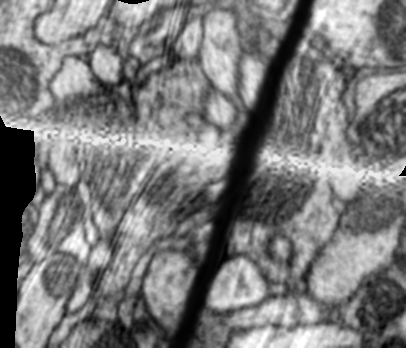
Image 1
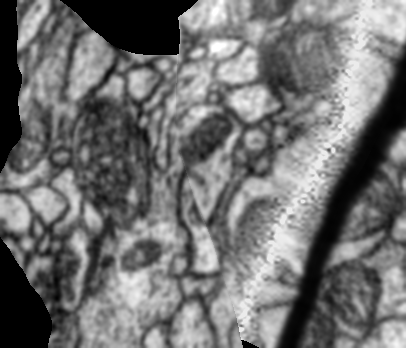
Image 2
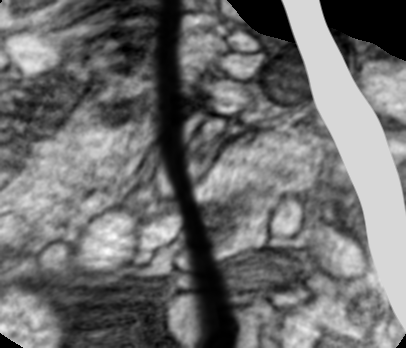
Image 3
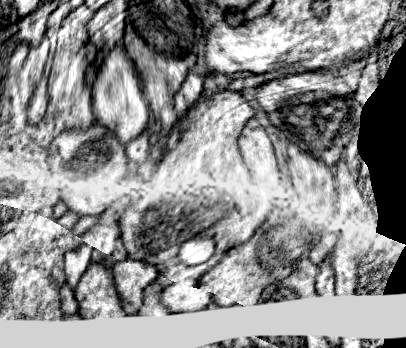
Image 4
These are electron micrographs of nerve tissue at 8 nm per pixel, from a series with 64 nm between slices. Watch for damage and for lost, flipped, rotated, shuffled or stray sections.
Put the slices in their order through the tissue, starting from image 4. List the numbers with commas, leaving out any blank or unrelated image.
4, 3, 2, 1

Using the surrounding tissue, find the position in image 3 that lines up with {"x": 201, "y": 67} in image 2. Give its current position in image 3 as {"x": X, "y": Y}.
{"x": 216, "y": 45}

